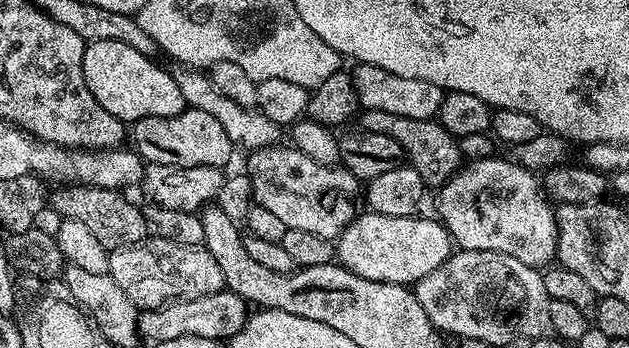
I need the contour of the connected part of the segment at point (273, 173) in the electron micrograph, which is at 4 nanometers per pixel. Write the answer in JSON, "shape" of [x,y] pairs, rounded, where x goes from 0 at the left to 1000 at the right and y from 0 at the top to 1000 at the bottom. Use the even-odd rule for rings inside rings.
{"shape":[[[448,417],[396,434],[393,454],[397,457],[388,494],[397,509],[404,586],[445,621],[456,661],[477,655],[477,667],[502,667],[502,678],[536,687],[545,655],[566,624],[563,578],[572,569],[571,514],[542,471],[502,471],[502,460],[483,448],[483,437],[469,431],[466,417]]]}

